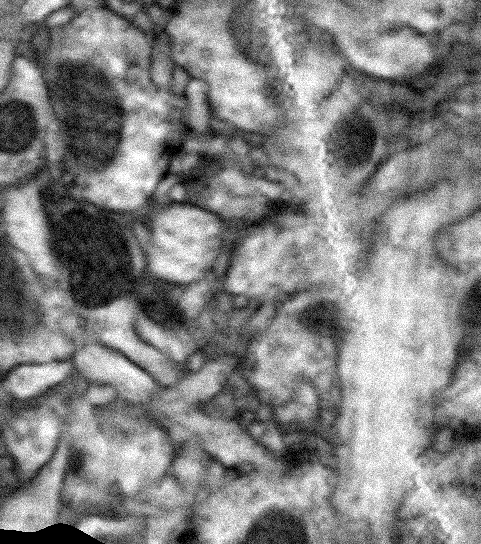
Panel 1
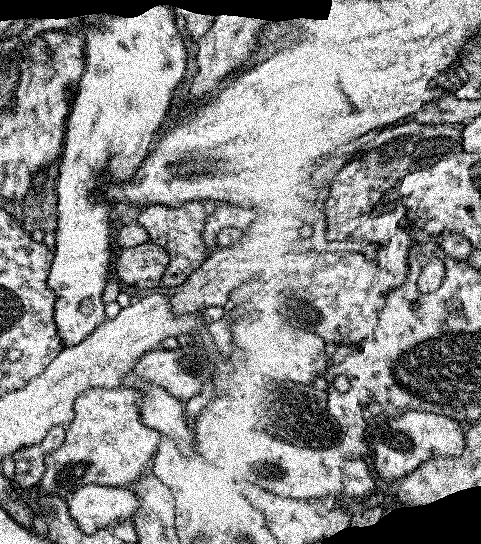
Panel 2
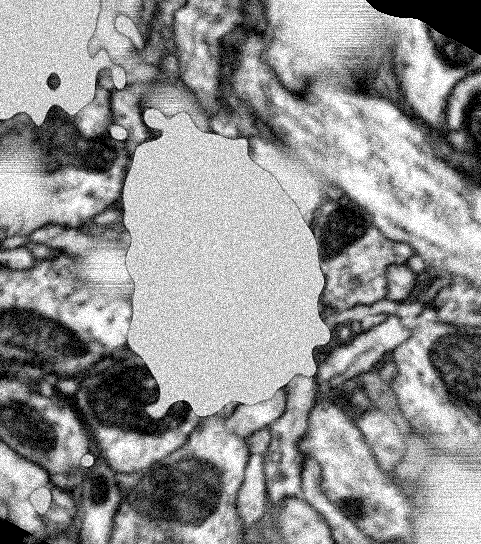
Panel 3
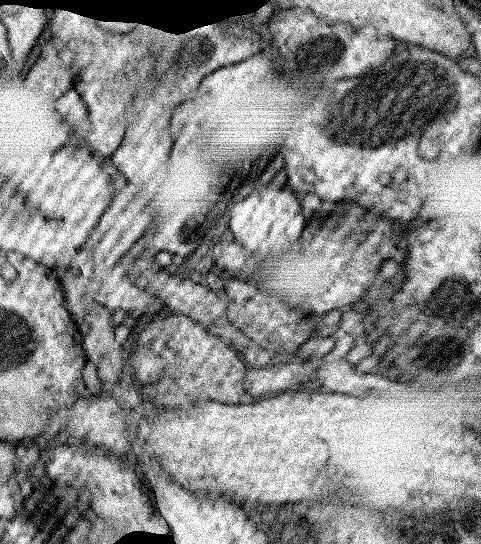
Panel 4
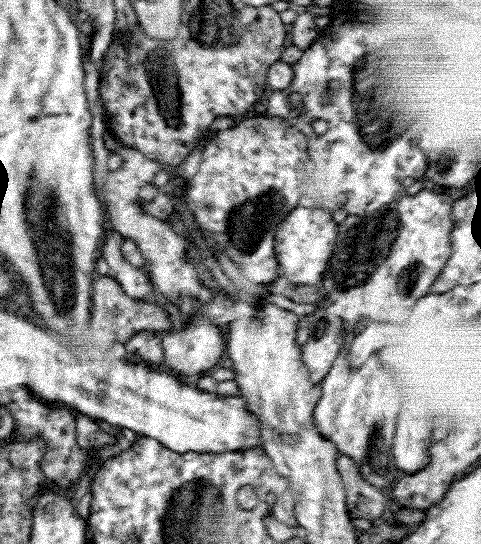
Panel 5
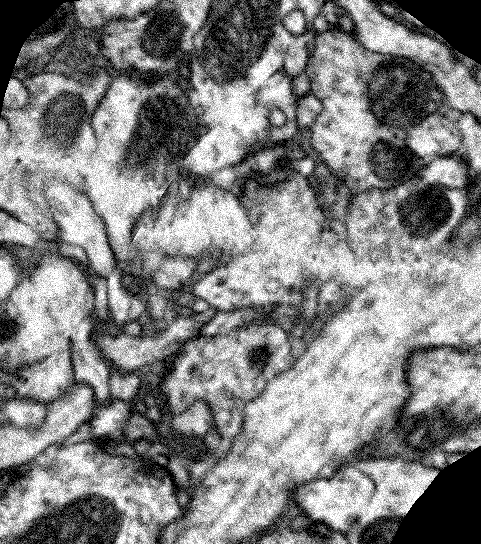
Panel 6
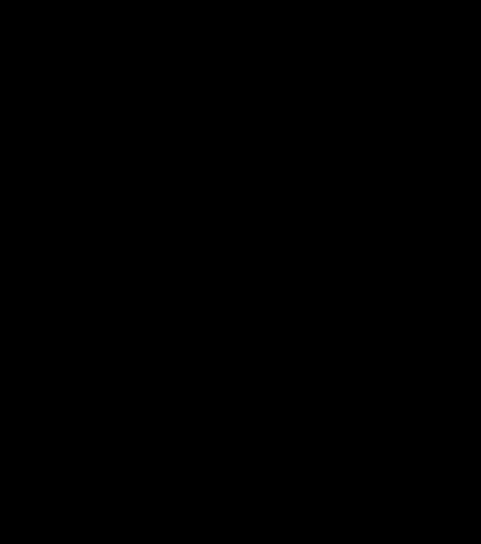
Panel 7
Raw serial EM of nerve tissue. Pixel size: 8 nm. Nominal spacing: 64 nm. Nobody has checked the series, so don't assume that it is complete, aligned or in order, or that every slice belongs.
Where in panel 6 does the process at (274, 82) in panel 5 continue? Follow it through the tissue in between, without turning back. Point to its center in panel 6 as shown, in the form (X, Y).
(308, 106)

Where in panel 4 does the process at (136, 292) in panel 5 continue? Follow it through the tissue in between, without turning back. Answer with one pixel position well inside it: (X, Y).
(266, 380)

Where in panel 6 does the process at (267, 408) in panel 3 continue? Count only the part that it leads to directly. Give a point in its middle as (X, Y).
(77, 222)

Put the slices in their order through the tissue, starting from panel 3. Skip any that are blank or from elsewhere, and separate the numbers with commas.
3, 1, 6, 4, 2, 5

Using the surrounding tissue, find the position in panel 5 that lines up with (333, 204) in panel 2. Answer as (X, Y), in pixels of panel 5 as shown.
(149, 147)

